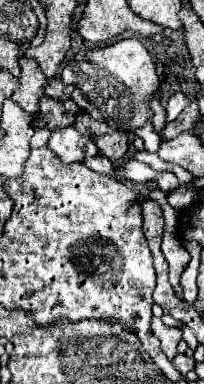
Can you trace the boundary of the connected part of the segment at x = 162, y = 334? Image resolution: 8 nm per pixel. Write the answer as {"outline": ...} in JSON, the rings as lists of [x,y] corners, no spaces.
{"outline":[[[159,318],[151,320],[151,330],[155,334],[155,338],[161,342],[161,350],[163,354],[171,360],[177,354],[177,344],[181,340],[181,332],[177,328],[169,328],[165,326]]]}

